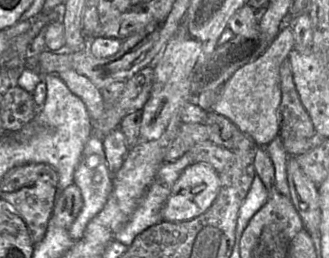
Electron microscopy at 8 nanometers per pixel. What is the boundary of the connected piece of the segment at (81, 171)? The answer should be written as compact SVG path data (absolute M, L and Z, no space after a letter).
M93 134L89 138L84 147L80 163L74 173L74 183L80 189L83 201L83 205L78 216L67 230L70 238L75 241L82 238L89 221L103 209L113 188L113 173L109 170L106 161L102 139L103 138L97 134Z

